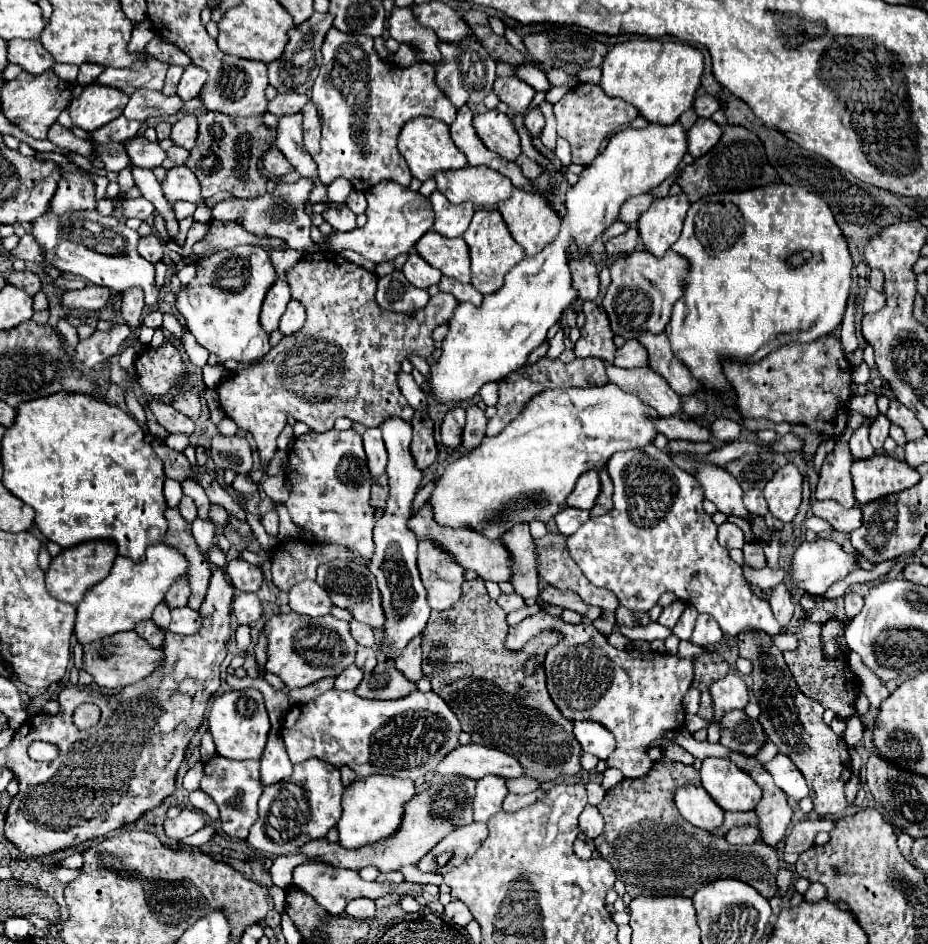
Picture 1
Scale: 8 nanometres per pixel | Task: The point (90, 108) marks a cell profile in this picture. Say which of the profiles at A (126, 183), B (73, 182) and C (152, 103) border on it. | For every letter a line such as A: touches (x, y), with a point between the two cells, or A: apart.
A: apart
B: apart
C: touches (126, 105)

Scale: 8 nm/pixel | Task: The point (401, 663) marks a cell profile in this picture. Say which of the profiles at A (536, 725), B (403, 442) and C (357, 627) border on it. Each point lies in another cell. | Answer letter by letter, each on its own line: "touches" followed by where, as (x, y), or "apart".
A: touches (421, 654)
B: touches (409, 642)
C: apart

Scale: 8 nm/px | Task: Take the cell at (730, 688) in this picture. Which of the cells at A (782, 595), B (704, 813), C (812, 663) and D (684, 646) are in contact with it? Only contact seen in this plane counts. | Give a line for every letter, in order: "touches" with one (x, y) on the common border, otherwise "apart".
A: apart
B: apart
C: apart
D: apart

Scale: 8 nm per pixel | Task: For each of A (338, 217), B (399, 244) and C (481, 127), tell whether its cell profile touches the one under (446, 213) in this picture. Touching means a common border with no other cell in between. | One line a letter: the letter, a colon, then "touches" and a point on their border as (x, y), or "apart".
A: apart
B: touches (433, 212)
C: apart

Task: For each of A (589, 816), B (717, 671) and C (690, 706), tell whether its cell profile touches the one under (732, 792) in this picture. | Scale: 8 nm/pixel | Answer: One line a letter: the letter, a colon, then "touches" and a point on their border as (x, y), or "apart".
A: apart
B: apart
C: apart

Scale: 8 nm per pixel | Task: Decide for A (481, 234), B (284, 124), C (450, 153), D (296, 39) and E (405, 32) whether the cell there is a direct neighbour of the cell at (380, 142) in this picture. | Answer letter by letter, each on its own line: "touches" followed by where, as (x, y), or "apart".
A: apart
B: touches (316, 167)
C: touches (400, 131)
D: touches (321, 57)
E: touches (426, 62)

